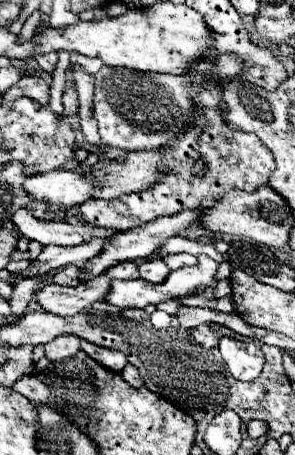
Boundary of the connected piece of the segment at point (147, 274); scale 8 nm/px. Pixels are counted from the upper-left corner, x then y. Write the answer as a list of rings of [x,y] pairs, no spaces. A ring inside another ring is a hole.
[[[153,258],[153,260],[145,260],[139,264],[139,274],[143,280],[153,282],[153,284],[161,284],[167,276],[169,276],[169,268],[161,258]]]

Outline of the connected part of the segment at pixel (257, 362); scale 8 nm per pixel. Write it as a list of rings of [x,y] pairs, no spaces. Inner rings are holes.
[[[219,350],[229,372],[237,380],[251,382],[263,370],[263,354],[255,354],[253,350]]]

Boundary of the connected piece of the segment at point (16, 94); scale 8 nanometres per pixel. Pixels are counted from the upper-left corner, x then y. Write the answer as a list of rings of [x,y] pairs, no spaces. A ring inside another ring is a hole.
[[[23,76],[15,86],[11,86],[3,98],[7,100],[17,100],[21,96],[27,96],[39,104],[45,104],[49,100],[49,86],[37,78],[37,76]]]

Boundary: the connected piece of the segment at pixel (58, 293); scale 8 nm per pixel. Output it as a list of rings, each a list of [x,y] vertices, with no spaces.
[[[97,276],[95,280],[79,286],[59,286],[53,282],[47,282],[43,288],[35,292],[35,302],[51,314],[57,316],[75,316],[83,308],[87,308],[93,302],[101,302],[103,296],[107,296],[107,282],[109,276]]]

